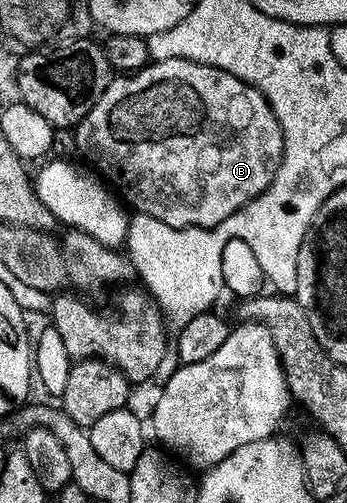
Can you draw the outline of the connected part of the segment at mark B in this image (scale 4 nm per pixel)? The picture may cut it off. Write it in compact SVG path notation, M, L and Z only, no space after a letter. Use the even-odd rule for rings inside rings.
M184 58L165 60L161 63L160 70L163 71L160 74L154 68L156 69L154 65L148 64L135 74L124 74L114 77L109 85L106 86L106 91L93 104L93 108L89 108L89 112L80 120L79 125L74 127L75 146L92 162L90 165L114 187L118 197L132 211L148 214L155 220L161 220L162 224L171 225L177 229L187 229L190 226L209 229L221 223L226 217L233 216L238 210L242 210L258 194L265 192L269 188L270 182L278 170L278 165L281 164L283 159L283 133L281 132L281 126L271 106L267 103L267 98L256 86L250 86L247 82L242 82L237 76L233 76L221 68L210 66L209 64L201 64L193 60L185 60Z

